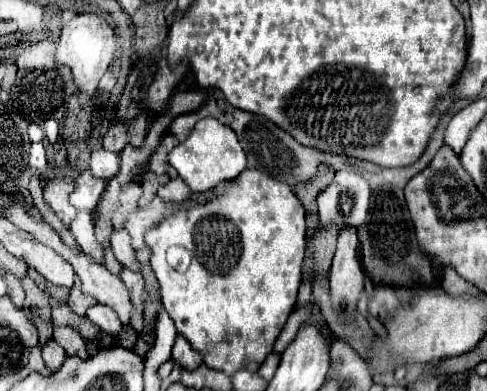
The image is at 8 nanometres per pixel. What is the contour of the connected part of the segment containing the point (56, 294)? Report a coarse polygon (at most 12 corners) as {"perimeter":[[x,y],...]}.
{"perimeter":[[29,268],[29,276],[55,300],[67,302],[69,288],[55,286]]}

